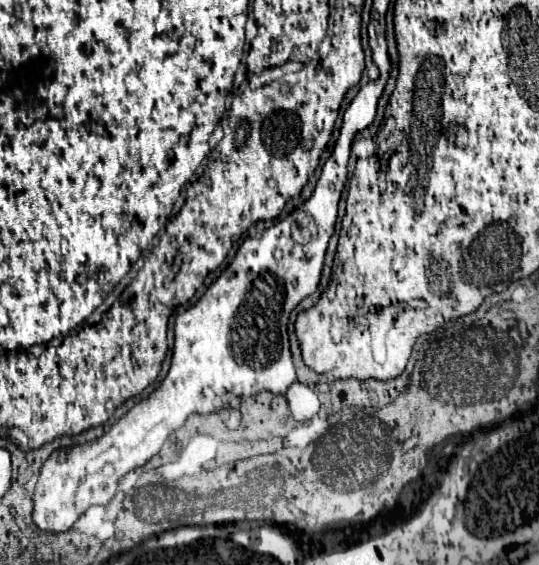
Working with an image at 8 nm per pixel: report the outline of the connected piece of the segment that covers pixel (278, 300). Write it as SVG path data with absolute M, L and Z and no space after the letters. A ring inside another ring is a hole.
M368 25L368 41L372 61L378 67L380 77L366 83L348 105L340 137L330 159L322 167L316 189L312 197L300 205L304 213L312 215L318 229L316 235L306 243L296 243L290 233L294 221L286 217L266 229L260 239L248 237L240 245L234 261L206 289L198 303L176 317L172 363L160 387L122 415L102 437L92 443L68 447L66 459L62 461L56 453L44 461L34 489L34 523L42 531L68 531L90 505L106 505L114 497L118 481L128 471L142 467L150 457L154 457L164 441L184 425L188 415L238 409L242 399L262 391L284 395L296 381L286 321L290 311L304 297L314 293L320 283L324 253L338 215L340 191L348 179L346 167L350 145L356 133L374 121L378 97L382 95L390 73L384 25Z

